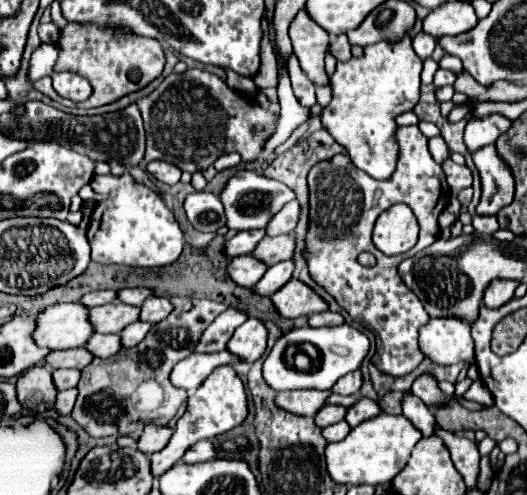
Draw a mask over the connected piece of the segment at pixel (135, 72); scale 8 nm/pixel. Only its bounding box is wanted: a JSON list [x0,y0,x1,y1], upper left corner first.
[34,21,164,109]

